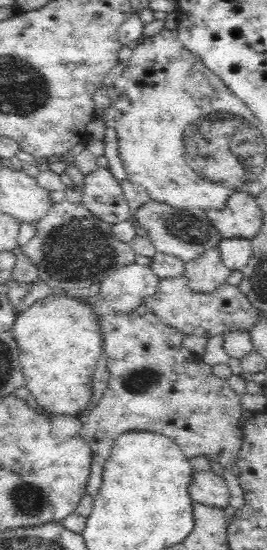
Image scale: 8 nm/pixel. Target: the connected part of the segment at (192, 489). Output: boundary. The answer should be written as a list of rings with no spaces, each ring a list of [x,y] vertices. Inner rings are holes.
[[[194,469],[192,482],[189,484],[189,496],[194,503],[222,510],[230,505],[230,492],[225,479],[212,471],[200,472]]]

